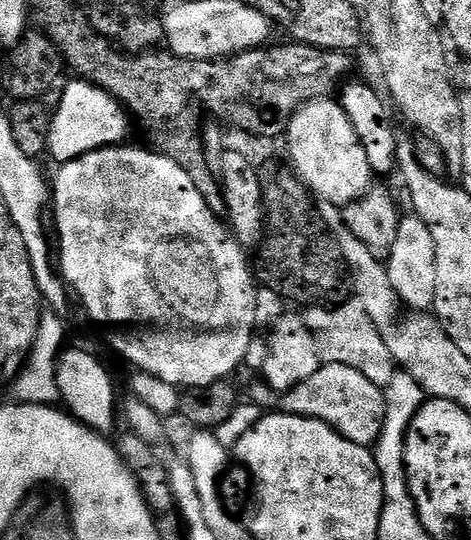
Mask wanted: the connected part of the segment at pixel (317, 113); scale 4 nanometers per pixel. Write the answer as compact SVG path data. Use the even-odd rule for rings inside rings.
M329 97L307 103L293 113L287 125L286 146L292 167L319 200L345 207L371 188L374 174L364 145L337 100Z

